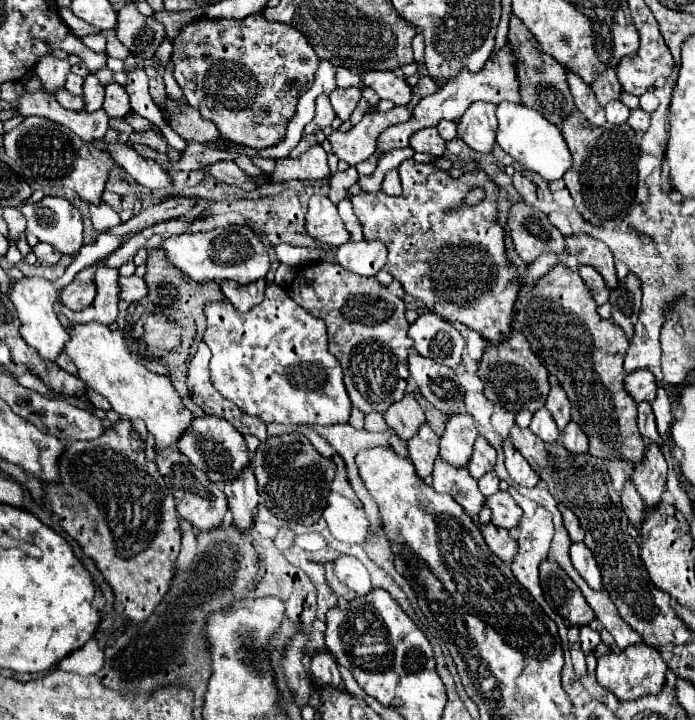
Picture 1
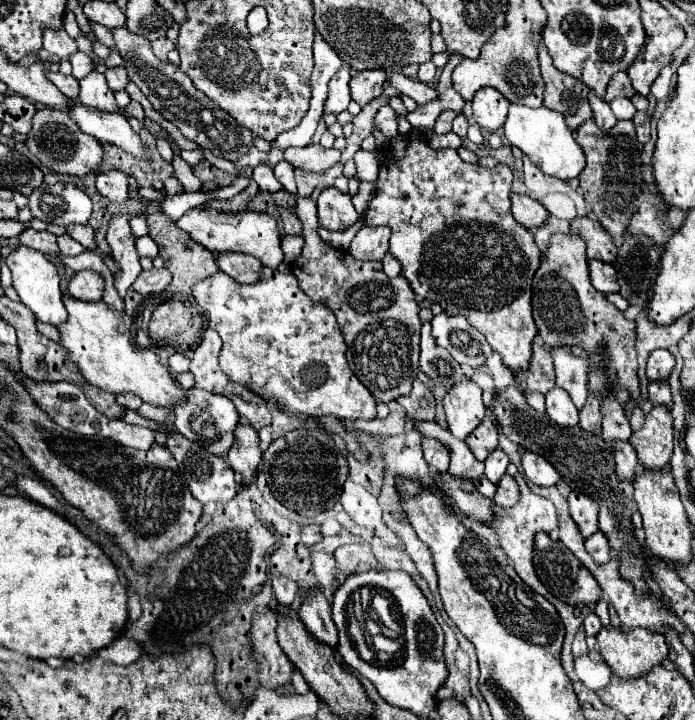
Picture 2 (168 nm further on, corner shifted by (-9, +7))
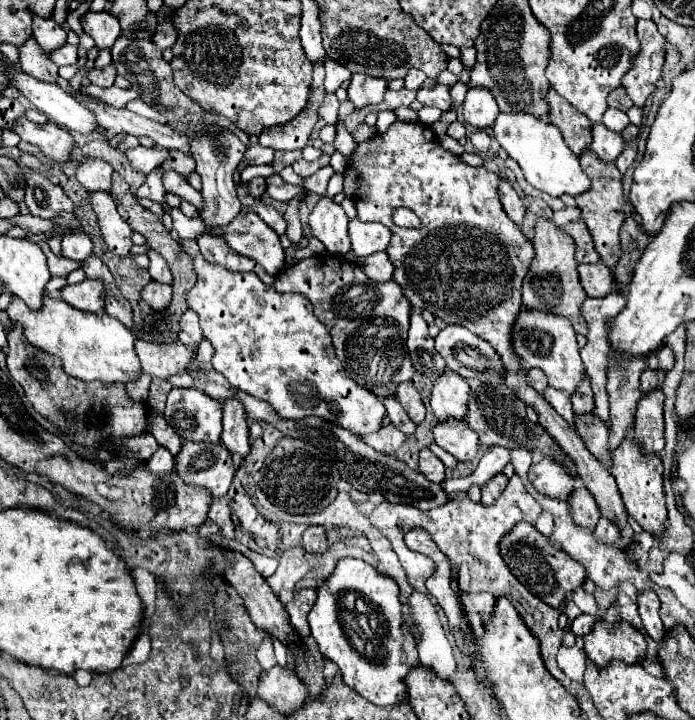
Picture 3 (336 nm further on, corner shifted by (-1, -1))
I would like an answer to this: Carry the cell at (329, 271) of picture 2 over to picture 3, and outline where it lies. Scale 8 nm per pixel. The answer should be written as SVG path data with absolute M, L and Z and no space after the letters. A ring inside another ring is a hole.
M323 254L323 256L315 256L315 258L303 258L295 266L281 270L275 276L273 286L279 292L295 292L295 294L307 296L307 300L315 308L315 316L331 332L335 354L343 362L347 376L351 380L355 380L359 386L371 390L379 398L389 398L395 394L399 384L411 380L413 366L411 366L411 358L409 358L407 344L405 344L407 330L409 330L411 304L405 300L397 282L393 282L393 280L389 280L385 284L371 282L359 264L355 264L343 256Z

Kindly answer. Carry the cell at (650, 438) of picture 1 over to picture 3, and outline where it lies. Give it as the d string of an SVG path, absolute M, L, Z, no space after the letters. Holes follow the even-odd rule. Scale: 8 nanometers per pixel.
M645 370L641 374L641 392L643 394L649 394L653 392L655 388L659 388L663 384L663 372L661 370Z

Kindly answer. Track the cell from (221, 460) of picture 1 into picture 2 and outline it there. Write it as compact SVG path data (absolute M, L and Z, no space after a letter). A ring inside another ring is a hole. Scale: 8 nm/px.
M189 388L185 392L187 402L181 408L173 408L175 414L175 428L189 440L201 444L203 448L207 448L211 454L215 456L225 456L229 452L229 448L233 446L235 440L235 426L239 424L239 414L235 404L225 398L225 396L217 396L211 392L205 392L203 388Z

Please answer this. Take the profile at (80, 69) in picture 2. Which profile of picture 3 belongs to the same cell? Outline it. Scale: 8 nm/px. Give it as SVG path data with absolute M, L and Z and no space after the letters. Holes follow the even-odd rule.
M65 44L65 48L59 48L59 52L51 52L49 58L51 58L57 66L77 64L77 48L71 46L71 44Z

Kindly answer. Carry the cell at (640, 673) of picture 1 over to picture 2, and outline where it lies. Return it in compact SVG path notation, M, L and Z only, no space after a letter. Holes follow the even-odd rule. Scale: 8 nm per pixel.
M601 628L597 634L597 644L601 648L603 660L609 664L613 674L619 678L635 678L649 672L653 666L661 664L667 658L669 648L665 644L665 636L659 632L651 632L647 628L633 628L633 630L619 630L619 628Z

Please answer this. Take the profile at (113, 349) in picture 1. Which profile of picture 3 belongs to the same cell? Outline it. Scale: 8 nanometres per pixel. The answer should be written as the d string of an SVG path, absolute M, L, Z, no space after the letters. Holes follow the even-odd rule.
M13 296L13 302L7 306L7 314L11 320L23 326L25 336L31 344L53 356L59 356L63 360L65 372L73 378L79 378L83 382L97 380L101 384L127 384L141 378L141 364L133 348L133 332L105 312L93 314L75 310L67 302L47 296L41 312L33 312L21 300L17 300L17 296Z

